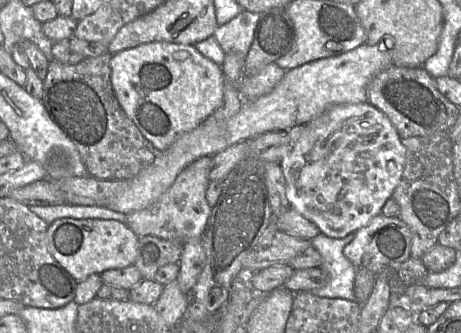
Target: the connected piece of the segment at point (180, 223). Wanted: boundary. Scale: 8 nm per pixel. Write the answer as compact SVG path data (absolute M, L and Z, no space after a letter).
M205 156L186 167L157 202L146 209L127 214L127 226L139 237L155 236L183 244L189 239L201 237L212 212L206 200L211 163L212 157Z

